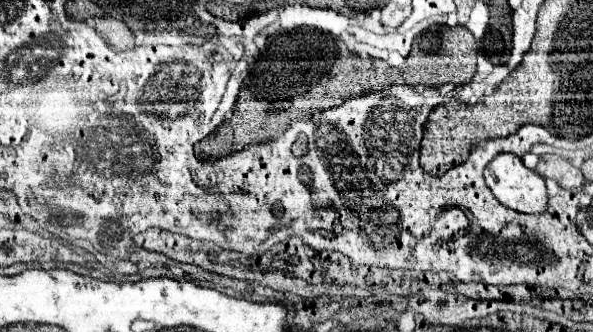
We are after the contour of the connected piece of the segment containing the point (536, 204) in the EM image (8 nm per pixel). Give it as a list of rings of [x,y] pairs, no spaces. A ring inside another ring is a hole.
[[[499,153],[487,167],[485,167],[485,183],[491,189],[491,193],[497,197],[499,203],[505,207],[519,211],[519,213],[543,213],[547,209],[547,189],[545,179],[527,169],[523,161],[511,153]]]

